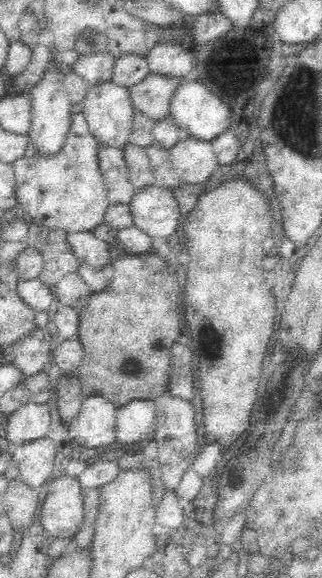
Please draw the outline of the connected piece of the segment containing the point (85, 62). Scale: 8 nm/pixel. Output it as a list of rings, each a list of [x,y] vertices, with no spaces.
[[[109,51],[85,53],[74,63],[74,74],[83,77],[90,87],[113,81],[116,57]]]

